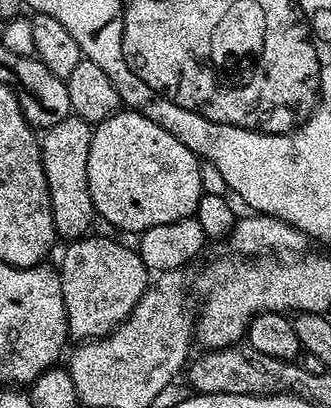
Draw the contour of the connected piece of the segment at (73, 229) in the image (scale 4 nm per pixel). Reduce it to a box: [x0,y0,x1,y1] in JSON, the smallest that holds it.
[39,115,97,241]

